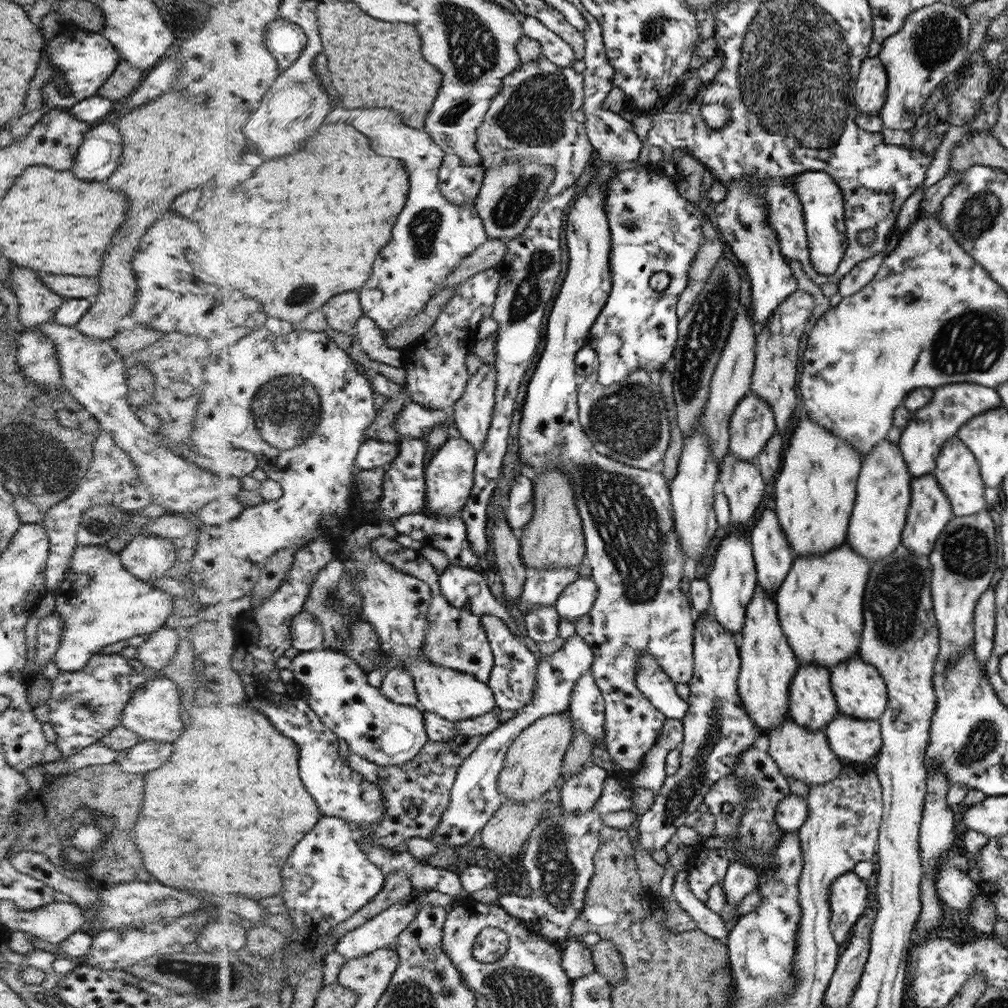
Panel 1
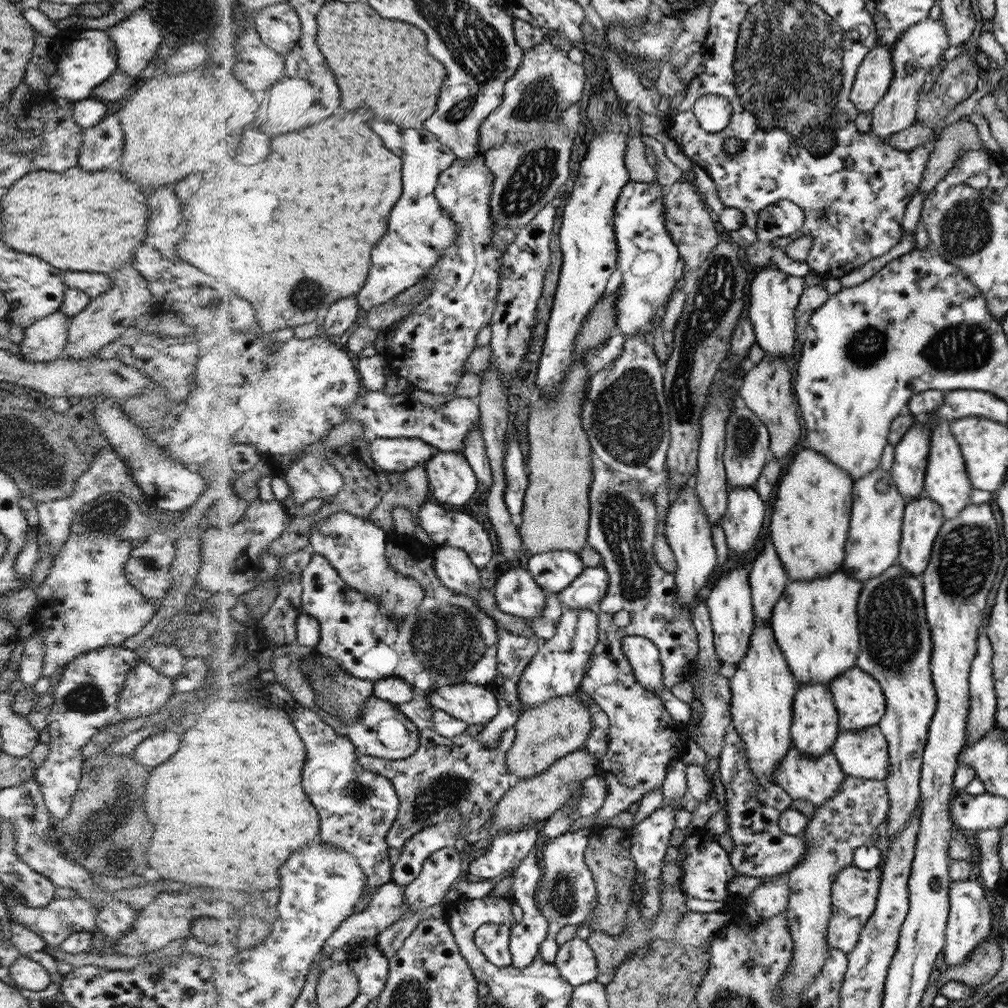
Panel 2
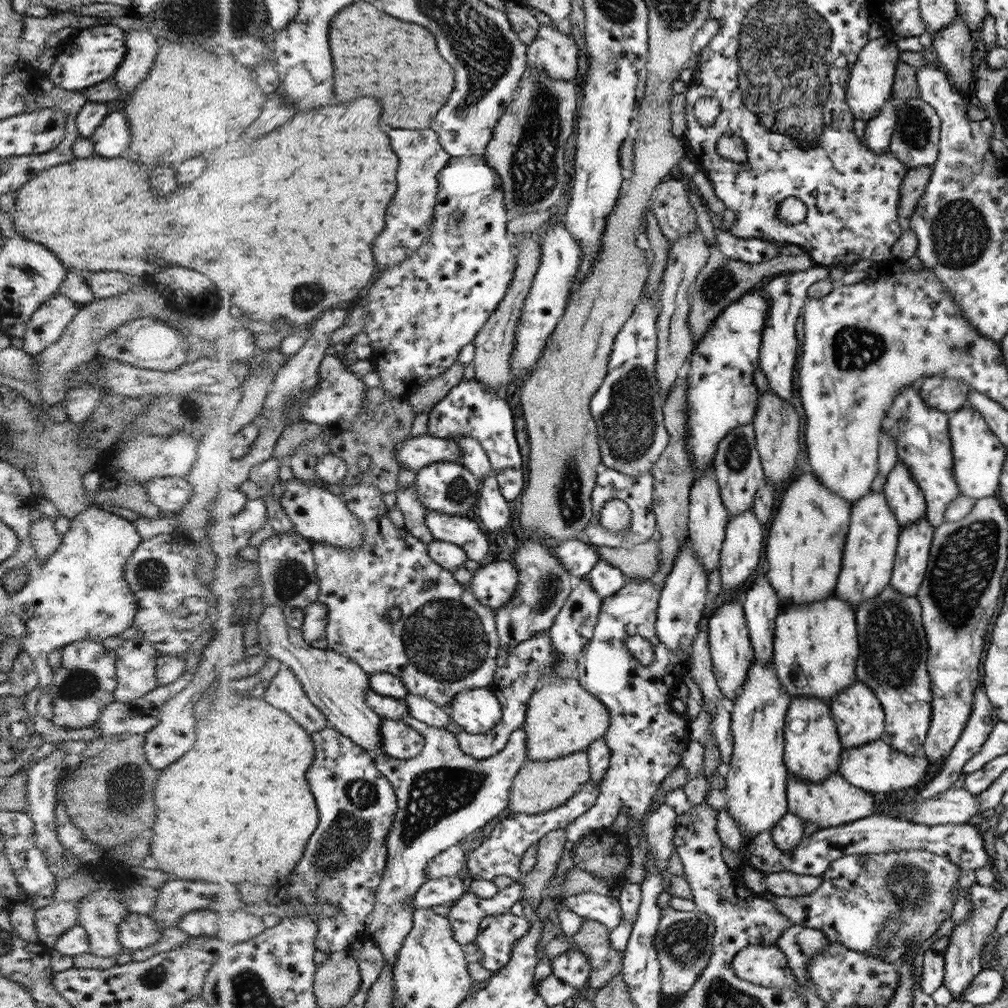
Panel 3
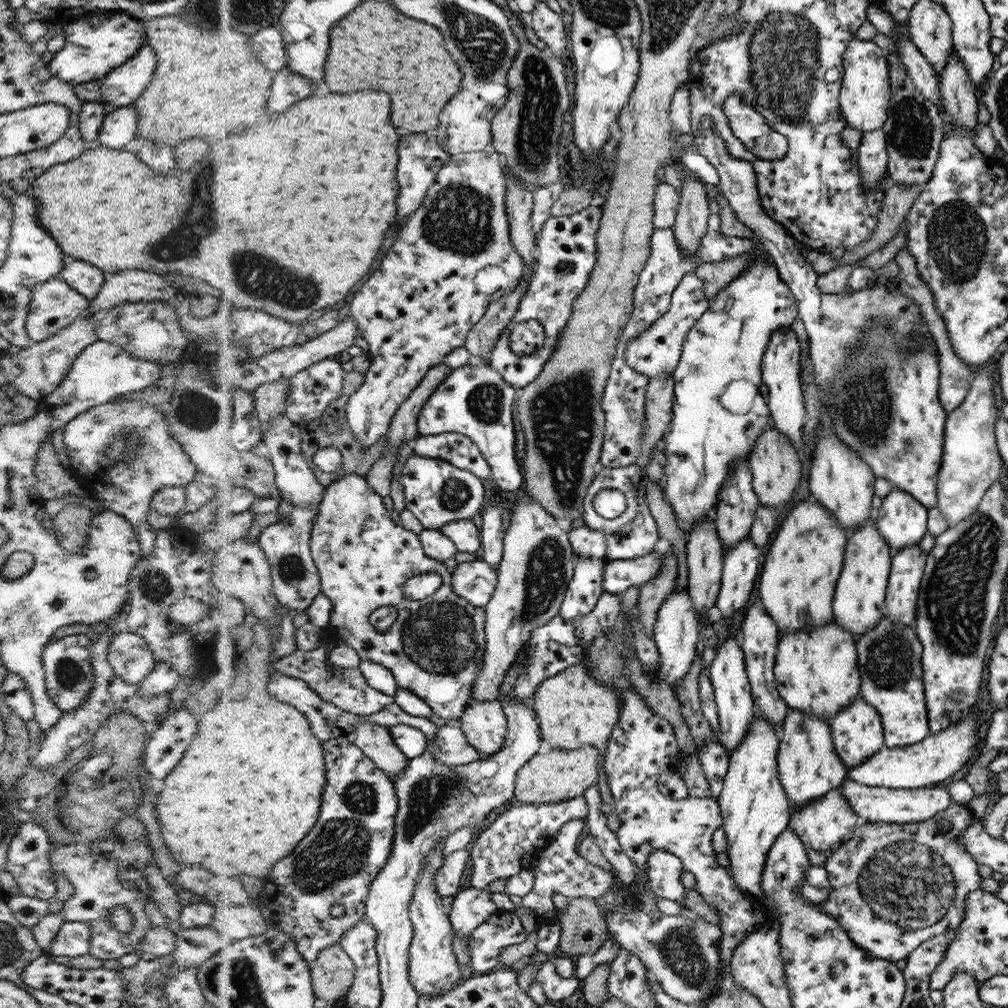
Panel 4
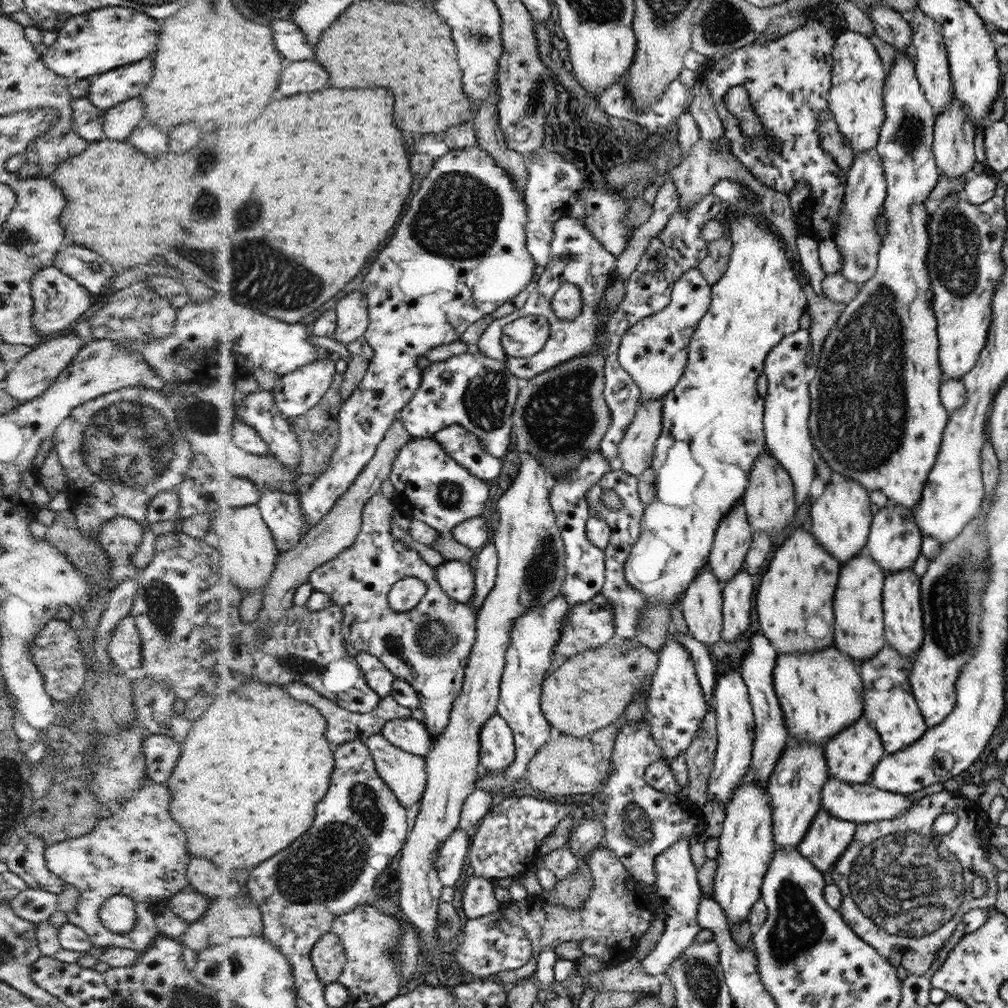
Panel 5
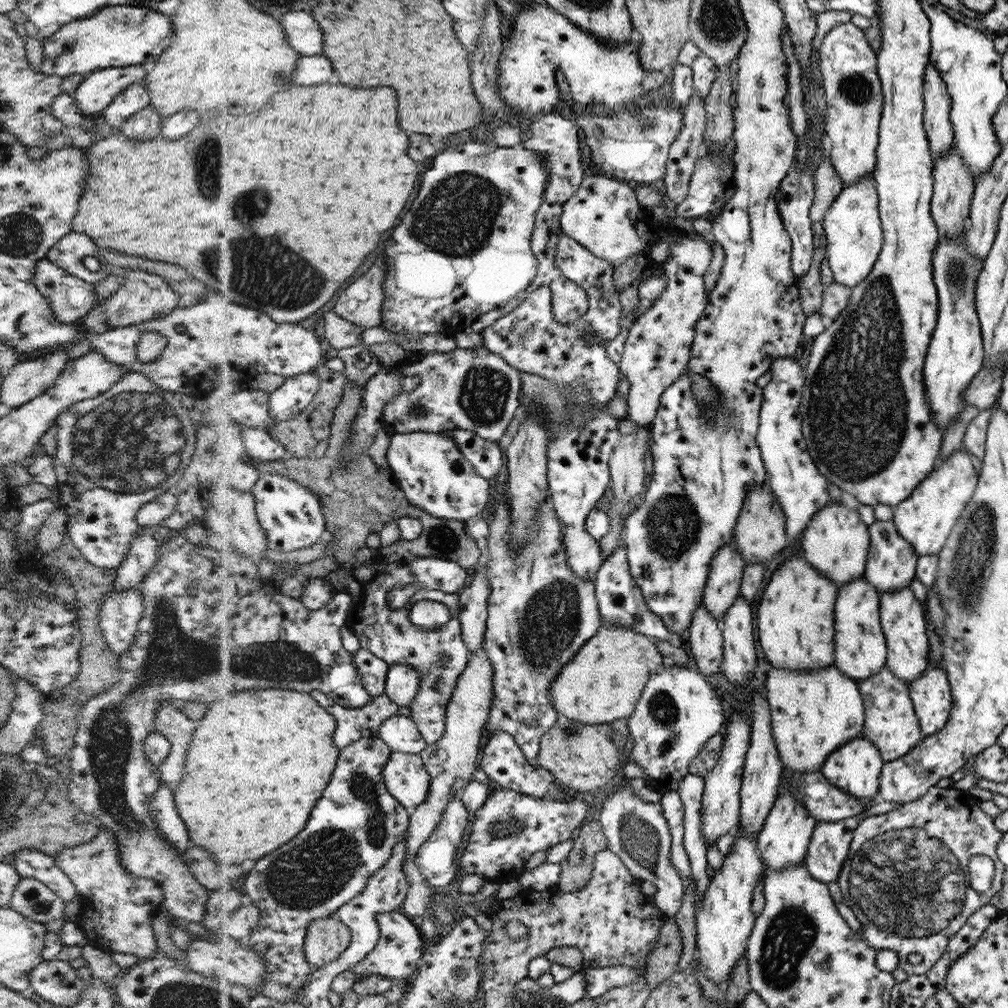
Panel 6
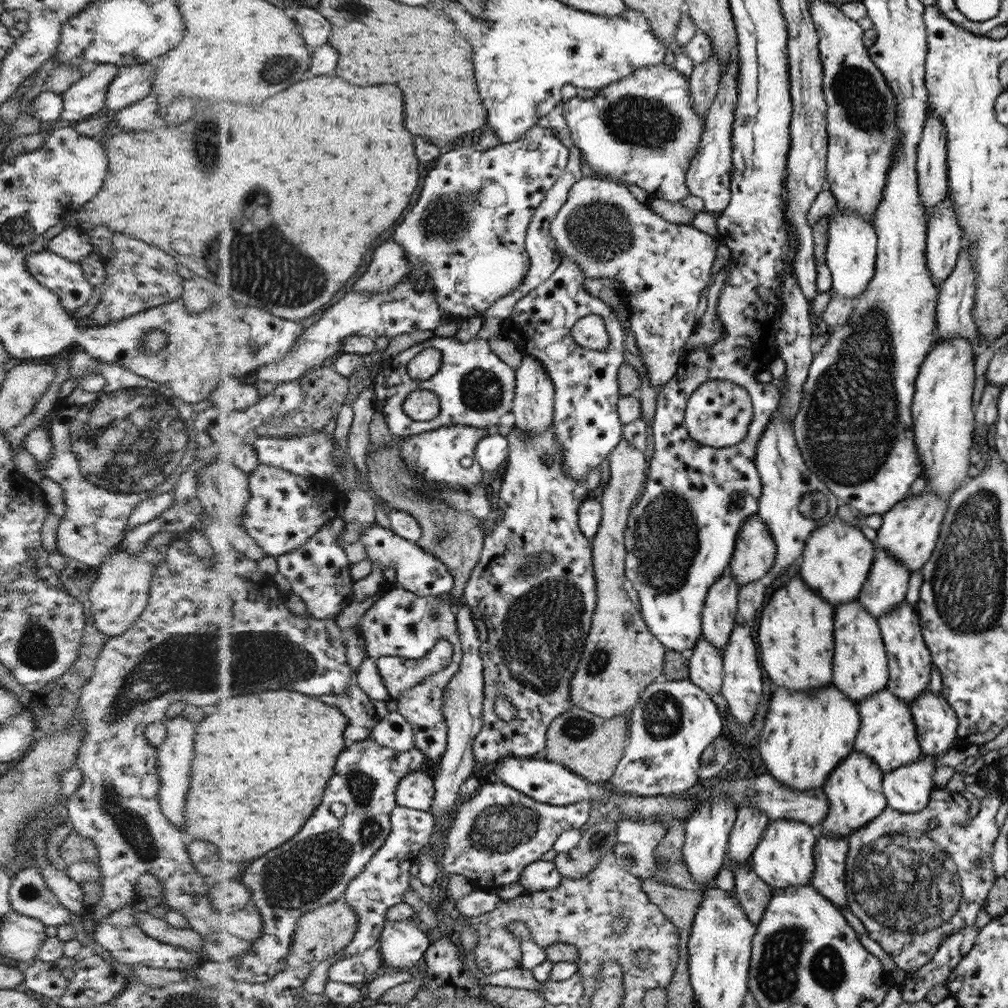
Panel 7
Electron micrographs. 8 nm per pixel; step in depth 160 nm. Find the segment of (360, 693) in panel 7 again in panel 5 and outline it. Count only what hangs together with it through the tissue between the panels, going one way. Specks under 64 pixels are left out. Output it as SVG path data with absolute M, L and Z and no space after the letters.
M291 682L284 686L288 692L291 692L291 695L303 700L304 702L309 702L310 704L316 705L327 717L328 722L330 723L330 730L328 730L328 741L334 747L346 744L352 741L366 741L372 739L378 735L382 735L384 727L392 720L398 718L414 718L414 712L411 708L404 706L399 703L399 700L394 696L390 695L383 697L383 702L380 703L380 706L374 711L369 713L357 713L352 712L342 706L336 704L332 699L326 698L321 692L318 692L312 686L304 684Z

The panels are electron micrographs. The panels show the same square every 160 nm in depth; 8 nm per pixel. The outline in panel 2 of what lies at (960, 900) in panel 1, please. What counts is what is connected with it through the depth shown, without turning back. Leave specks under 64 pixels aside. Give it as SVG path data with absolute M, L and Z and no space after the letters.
M951 881L950 918L947 920L947 940L943 947L946 962L950 967L961 965L980 943L994 937L992 927L997 925L997 916L992 913L985 892L976 881Z

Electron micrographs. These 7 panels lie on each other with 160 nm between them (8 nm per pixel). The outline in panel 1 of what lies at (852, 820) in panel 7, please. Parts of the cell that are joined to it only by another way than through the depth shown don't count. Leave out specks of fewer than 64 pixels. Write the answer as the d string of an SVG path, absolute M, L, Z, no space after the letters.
M856 655L830 670L831 688L836 688L835 699L840 700L839 713L857 719L876 720L885 711L890 697L884 679L874 666Z

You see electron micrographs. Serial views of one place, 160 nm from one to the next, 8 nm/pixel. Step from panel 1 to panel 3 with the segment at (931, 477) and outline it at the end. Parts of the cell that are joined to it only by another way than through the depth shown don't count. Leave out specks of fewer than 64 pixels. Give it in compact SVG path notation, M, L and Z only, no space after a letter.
M928 517L902 528L899 535L898 551L891 576L892 588L902 596L918 596L930 566L931 544L935 528Z

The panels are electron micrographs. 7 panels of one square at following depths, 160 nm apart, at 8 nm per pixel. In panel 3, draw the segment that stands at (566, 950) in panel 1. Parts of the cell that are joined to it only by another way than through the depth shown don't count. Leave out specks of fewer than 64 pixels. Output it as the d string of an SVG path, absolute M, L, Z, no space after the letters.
M568 949L553 959L552 975L566 981L577 990L589 984L591 964L589 958L578 949Z

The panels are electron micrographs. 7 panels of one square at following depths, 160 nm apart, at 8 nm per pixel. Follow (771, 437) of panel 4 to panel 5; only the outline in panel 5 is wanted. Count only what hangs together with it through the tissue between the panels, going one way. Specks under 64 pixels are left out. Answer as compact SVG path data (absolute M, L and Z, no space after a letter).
M763 452L754 464L747 490L741 498L754 533L777 535L792 522L796 512L796 488L792 476L769 452Z

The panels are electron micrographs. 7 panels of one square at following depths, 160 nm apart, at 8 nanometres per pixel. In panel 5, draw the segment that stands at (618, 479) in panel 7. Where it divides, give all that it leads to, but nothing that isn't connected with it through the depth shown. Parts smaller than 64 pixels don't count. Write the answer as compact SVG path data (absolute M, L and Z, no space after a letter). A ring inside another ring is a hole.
M654 398L638 407L638 414L627 428L620 444L616 467L636 478L650 468L663 428L663 398ZM636 638L618 641L598 648L590 648L560 663L554 673L547 675L542 688L542 709L554 731L576 738L586 737L620 719L635 698L651 684L659 668L659 653L640 644Z

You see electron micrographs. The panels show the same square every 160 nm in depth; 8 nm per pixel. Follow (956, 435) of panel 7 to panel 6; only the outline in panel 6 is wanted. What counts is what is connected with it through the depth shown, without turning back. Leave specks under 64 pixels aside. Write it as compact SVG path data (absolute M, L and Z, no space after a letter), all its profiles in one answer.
M967 227L964 228L964 233L958 235L955 239L948 237L940 239L940 248L934 250L934 258L932 258L933 279L937 288L939 309L937 325L923 366L923 377L926 385L926 396L928 396L929 403L935 410L935 419L941 424L941 427L944 427L945 431L947 431L949 422L952 422L952 419L966 407L963 399L966 390L968 390L968 383L972 382L983 369L983 360L986 358L983 349L981 322L977 315L975 300L977 295L976 285L983 266L978 263L974 256L968 254L968 250L964 246L964 242L967 240L966 229Z

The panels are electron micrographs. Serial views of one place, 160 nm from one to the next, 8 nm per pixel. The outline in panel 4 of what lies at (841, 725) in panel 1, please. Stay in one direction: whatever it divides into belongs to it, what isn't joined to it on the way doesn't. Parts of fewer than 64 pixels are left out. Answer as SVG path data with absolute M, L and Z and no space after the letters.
M974 712L959 720L954 727L929 735L927 739L910 747L888 748L886 745L869 759L847 771L847 778L860 784L893 789L915 789L939 786L958 773L974 752L978 742L978 721Z

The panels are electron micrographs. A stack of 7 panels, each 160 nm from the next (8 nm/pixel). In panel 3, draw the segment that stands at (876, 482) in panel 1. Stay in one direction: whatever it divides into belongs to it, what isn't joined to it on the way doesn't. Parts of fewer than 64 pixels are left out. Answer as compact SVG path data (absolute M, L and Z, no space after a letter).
M872 491L858 499L852 507L851 531L847 536L843 571L840 572L840 586L836 587L836 596L852 600L852 604L880 596L880 592L884 592L884 588L891 582L900 534L902 528L883 492Z

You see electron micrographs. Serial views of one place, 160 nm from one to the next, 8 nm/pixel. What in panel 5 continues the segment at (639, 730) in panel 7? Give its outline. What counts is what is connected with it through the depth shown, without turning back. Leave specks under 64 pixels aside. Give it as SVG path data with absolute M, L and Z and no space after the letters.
M667 636L667 643L659 652L659 668L652 676L648 686L647 712L642 720L650 726L652 738L665 752L662 761L668 763L678 753L685 752L696 740L696 734L702 728L704 715L712 711L703 695L702 684L699 683L699 674L694 674L695 662L688 654L684 644L674 640L674 636Z

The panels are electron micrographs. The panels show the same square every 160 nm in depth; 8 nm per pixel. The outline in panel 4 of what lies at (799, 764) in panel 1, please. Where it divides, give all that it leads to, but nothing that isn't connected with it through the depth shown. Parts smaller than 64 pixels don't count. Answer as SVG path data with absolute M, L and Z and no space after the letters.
M836 787L819 799L812 800L811 803L794 809L791 815L790 828L800 836L806 846L812 846L815 850L825 852L830 850L831 846L837 842L842 844L843 838L851 834L860 822L860 816L851 807L841 788Z

